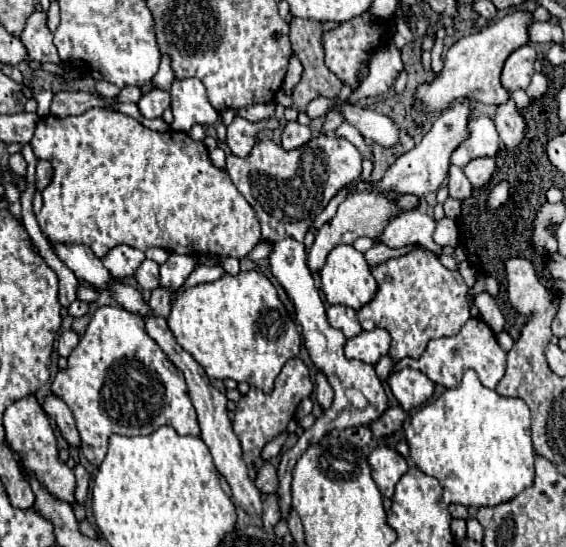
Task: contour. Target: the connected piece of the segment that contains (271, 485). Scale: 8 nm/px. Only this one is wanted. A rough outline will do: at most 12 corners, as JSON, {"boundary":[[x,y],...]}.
{"boundary":[[273,464],[259,468],[255,484],[261,494],[277,492],[279,480]]}

